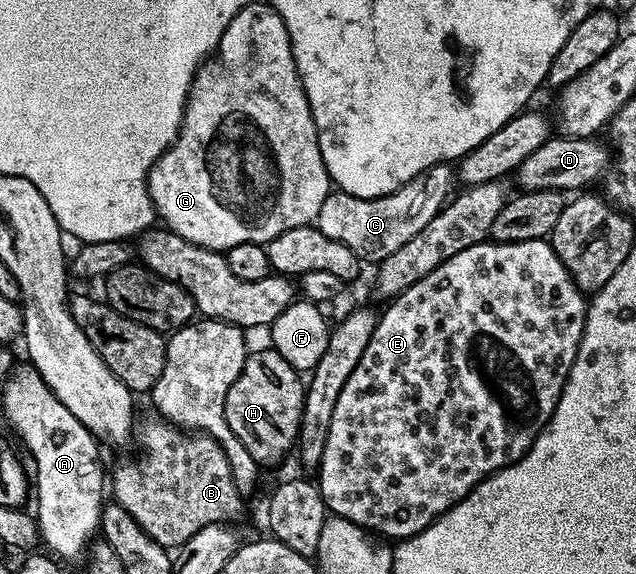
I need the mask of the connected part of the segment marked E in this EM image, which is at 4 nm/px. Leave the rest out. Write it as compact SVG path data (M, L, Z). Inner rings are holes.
M547 239L527 240L498 244L475 244L462 254L454 254L442 266L438 266L426 278L414 282L403 294L395 297L383 313L379 313L376 329L366 346L354 374L346 378L342 394L334 405L334 418L330 418L330 434L326 434L326 450L318 469L318 487L329 513L354 522L359 528L367 528L384 538L407 538L426 530L442 514L449 512L470 490L477 488L484 479L498 469L520 460L531 450L546 422L558 406L564 384L574 366L580 339L584 333L586 296L572 280L572 275L558 258Z

